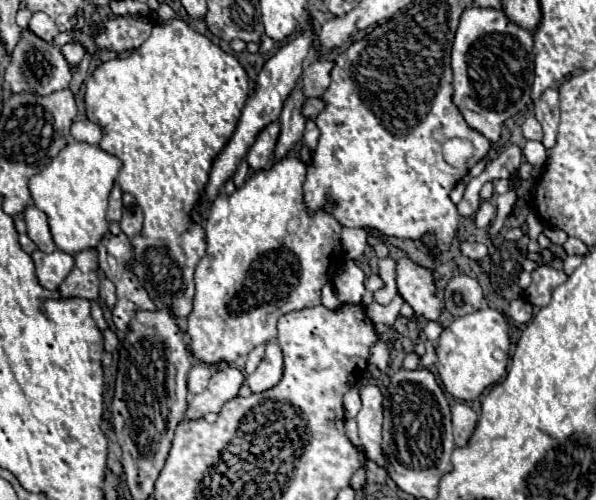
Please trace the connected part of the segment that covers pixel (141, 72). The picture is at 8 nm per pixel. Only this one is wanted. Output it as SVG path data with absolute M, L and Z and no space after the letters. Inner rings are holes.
M183 19L157 21L151 35L137 49L101 63L85 83L87 117L103 129L99 147L121 159L123 167L117 181L123 191L137 199L145 213L143 231L133 237L133 273L155 305L171 307L177 317L187 317L193 307L193 271L207 247L203 225L193 223L191 211L207 185L213 159L221 153L237 127L247 95L249 77L239 59L211 43Z

